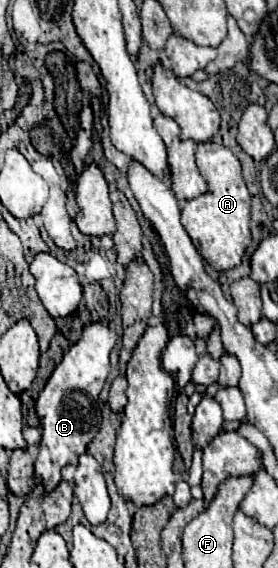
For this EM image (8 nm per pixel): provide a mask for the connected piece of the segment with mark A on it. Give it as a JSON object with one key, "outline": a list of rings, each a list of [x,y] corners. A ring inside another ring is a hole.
{"outline":[[[200,143],[196,149],[196,165],[200,175],[206,179],[208,193],[186,201],[182,209],[182,225],[206,263],[216,271],[228,271],[240,265],[246,247],[252,243],[250,193],[240,173],[240,161],[228,147]]]}

